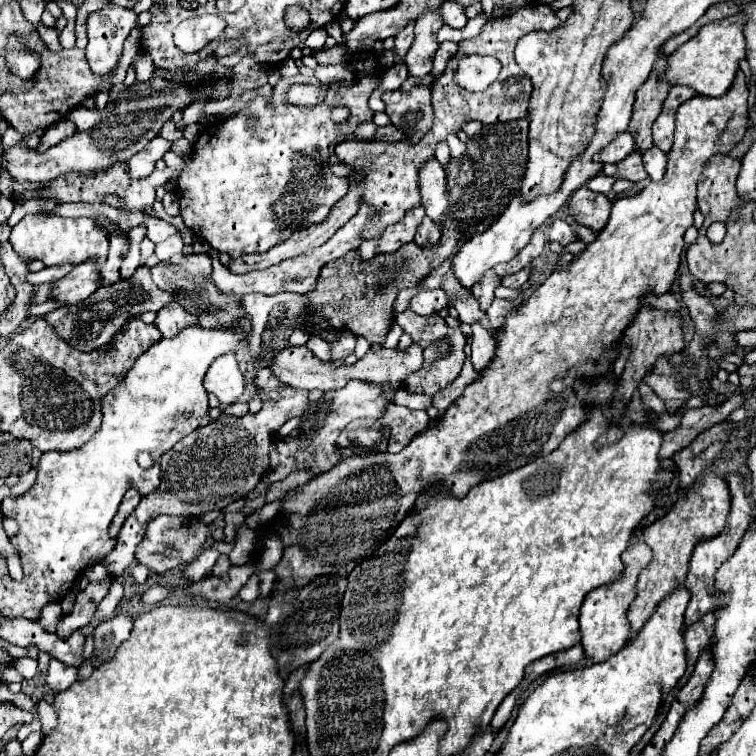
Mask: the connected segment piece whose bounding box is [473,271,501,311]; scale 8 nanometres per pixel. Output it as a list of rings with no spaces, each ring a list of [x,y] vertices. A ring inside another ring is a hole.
[[[487,271],[485,275],[483,275],[483,279],[473,287],[473,295],[477,297],[477,301],[481,303],[481,307],[483,307],[483,311],[487,311],[487,307],[491,305],[491,301],[493,301],[493,291],[495,291],[495,287],[501,283],[501,279],[493,273],[493,271]]]

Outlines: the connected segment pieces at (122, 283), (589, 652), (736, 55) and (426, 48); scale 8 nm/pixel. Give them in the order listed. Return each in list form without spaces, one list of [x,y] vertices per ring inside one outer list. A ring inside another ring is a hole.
[[[137,267],[133,277],[119,279],[117,283],[107,285],[107,287],[99,287],[99,291],[95,291],[95,295],[91,295],[91,299],[85,299],[83,303],[77,303],[77,305],[55,309],[55,311],[47,313],[45,319],[47,319],[47,323],[51,323],[55,327],[55,333],[61,339],[65,339],[71,347],[75,347],[79,351],[93,351],[93,349],[109,343],[111,337],[129,319],[139,317],[145,311],[157,313],[159,309],[167,307],[169,303],[175,303],[175,299],[167,297],[167,293],[151,281],[151,273],[147,271],[147,267]]]
[[[645,543],[632,544],[623,554],[622,560],[625,563],[625,573],[615,583],[601,585],[599,589],[593,589],[583,605],[581,605],[581,615],[579,615],[579,625],[581,625],[581,645],[585,649],[585,655],[591,657],[593,661],[603,661],[615,651],[619,651],[631,637],[631,623],[627,619],[627,609],[629,603],[636,595],[636,585],[639,573],[646,567],[652,559],[652,551]]]
[[[737,13],[701,27],[693,39],[683,43],[675,53],[669,55],[669,69],[663,73],[663,79],[675,85],[695,87],[699,95],[707,97],[719,97],[727,93],[727,89],[735,79],[735,71],[739,69],[739,61],[745,59],[745,37],[743,37],[745,23],[747,15]]]
[[[425,9],[415,21],[415,41],[405,55],[409,75],[425,77],[431,71],[433,55],[437,51],[437,31],[443,27],[443,17],[437,9]]]

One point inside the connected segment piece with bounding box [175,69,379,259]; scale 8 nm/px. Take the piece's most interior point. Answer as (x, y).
(248, 189)

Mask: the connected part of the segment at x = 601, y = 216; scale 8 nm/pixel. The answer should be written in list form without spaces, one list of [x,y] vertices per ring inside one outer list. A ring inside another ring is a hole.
[[[581,187],[569,199],[569,213],[575,217],[579,225],[585,225],[595,233],[599,233],[607,225],[611,201],[607,199],[607,195],[593,193],[587,187]]]

